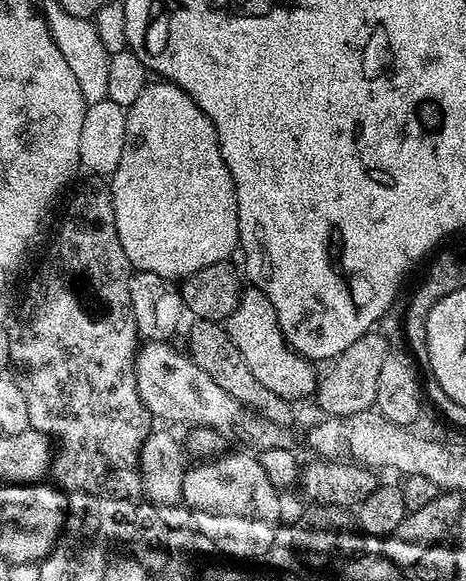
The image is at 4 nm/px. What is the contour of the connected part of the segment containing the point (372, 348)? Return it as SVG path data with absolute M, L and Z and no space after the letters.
M374 330L363 334L363 338L355 338L343 354L339 354L336 360L328 365L329 373L322 375L317 381L315 401L322 408L326 417L350 416L360 412L370 411L377 403L377 391L379 390L379 374L383 370L383 362L387 362L387 356L391 352L391 346Z

